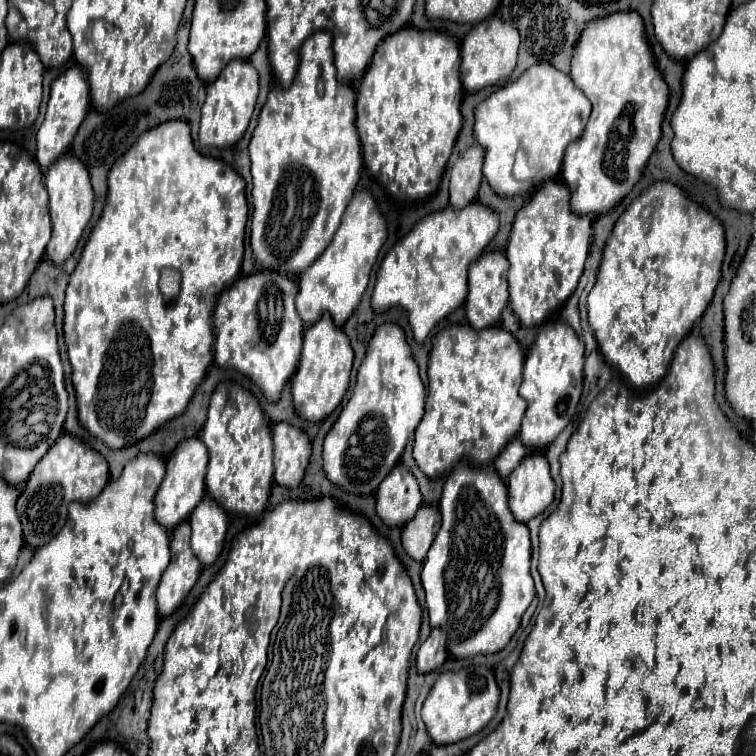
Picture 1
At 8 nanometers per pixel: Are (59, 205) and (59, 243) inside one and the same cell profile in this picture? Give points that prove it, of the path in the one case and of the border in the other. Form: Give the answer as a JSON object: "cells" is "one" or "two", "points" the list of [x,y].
{"cells":"one","points":[[59,224]]}

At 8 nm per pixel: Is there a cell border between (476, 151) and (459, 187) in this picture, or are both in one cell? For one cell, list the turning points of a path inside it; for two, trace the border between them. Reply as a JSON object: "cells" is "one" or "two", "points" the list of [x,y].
{"cells":"one","points":[[470,170]]}

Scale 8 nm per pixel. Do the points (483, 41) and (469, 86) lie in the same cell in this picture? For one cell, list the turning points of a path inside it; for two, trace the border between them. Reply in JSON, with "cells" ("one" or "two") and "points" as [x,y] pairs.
{"cells":"one","points":[[476,63]]}

